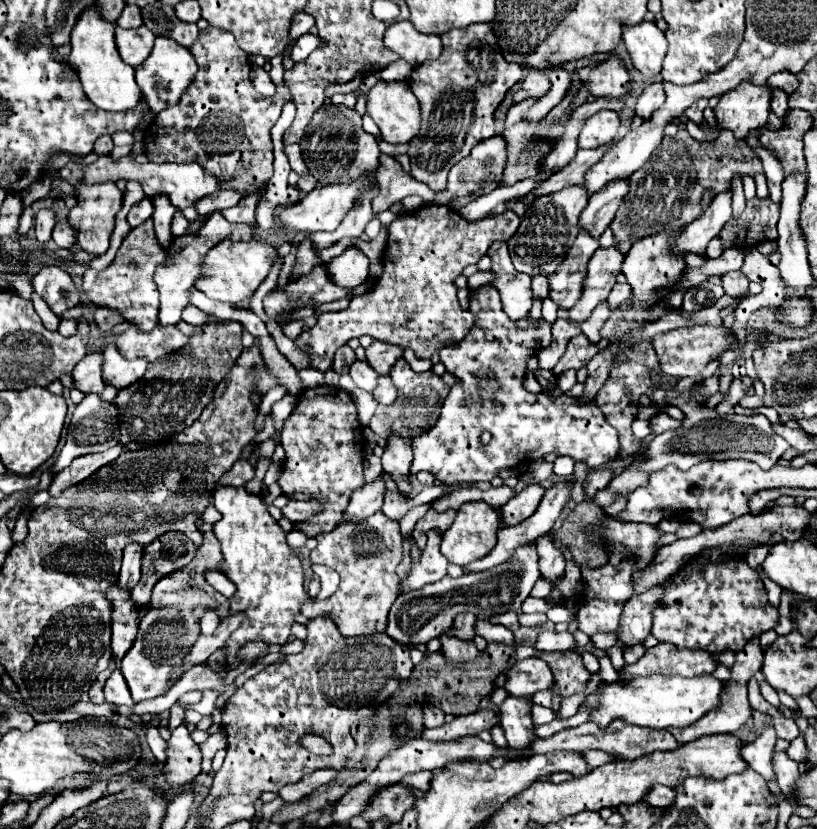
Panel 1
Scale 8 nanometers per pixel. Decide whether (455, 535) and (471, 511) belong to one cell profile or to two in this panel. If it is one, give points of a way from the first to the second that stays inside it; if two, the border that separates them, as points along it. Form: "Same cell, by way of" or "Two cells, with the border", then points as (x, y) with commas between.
Same cell, by way of (465, 526)

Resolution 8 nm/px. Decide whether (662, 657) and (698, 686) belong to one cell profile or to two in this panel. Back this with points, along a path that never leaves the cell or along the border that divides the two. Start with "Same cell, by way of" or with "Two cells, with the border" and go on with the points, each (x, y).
Two cells, with the border (620, 678), (630, 679), (633, 677), (651, 676), (654, 674), (684, 675), (685, 677), (694, 677), (700, 674), (711, 673)

